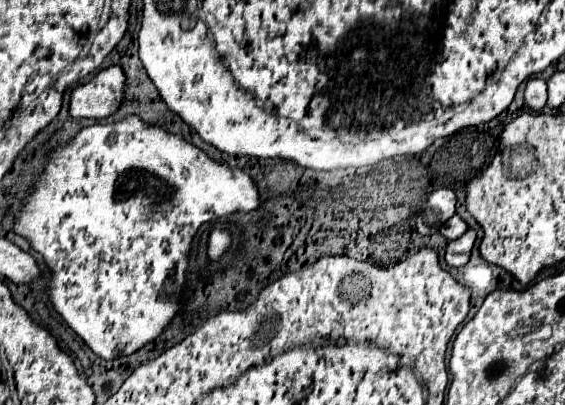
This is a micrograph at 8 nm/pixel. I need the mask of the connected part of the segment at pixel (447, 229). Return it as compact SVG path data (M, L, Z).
M455 214L455 216L451 216L445 224L441 224L441 230L439 230L439 232L441 232L443 238L447 238L447 240L455 240L455 238L463 236L465 230L467 230L467 224Z

